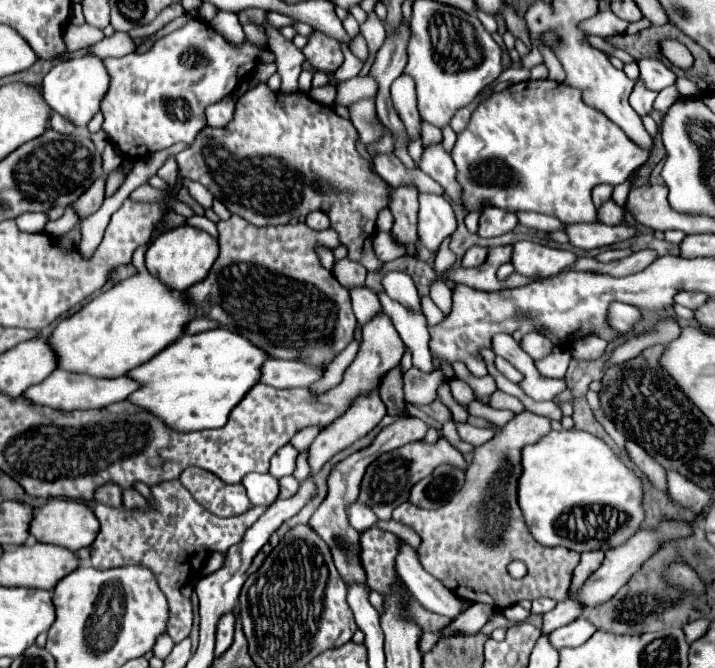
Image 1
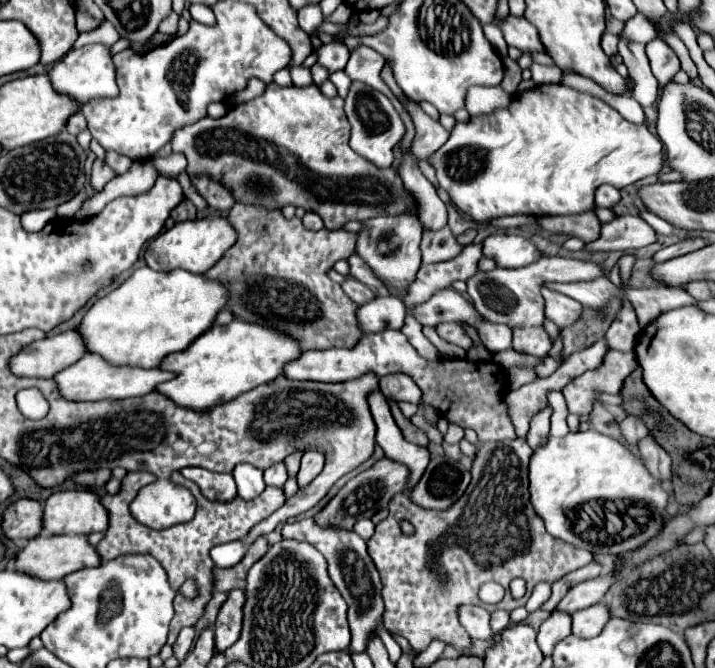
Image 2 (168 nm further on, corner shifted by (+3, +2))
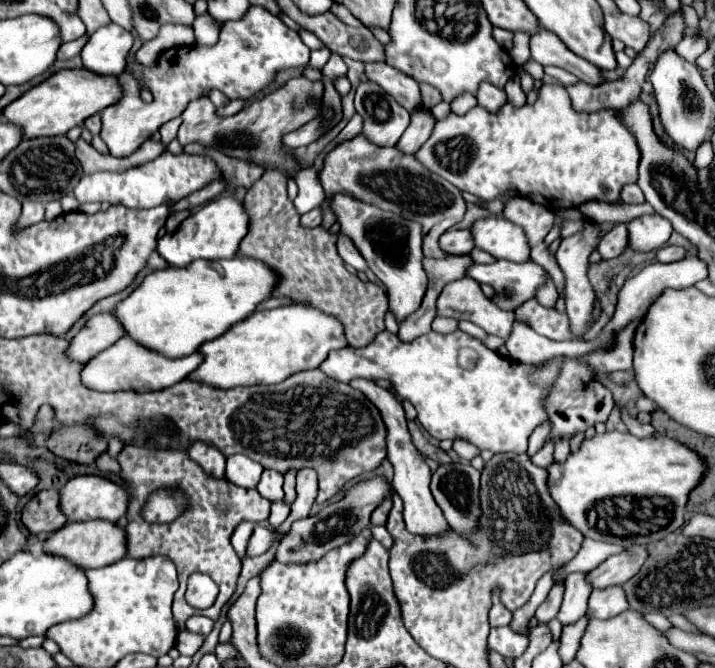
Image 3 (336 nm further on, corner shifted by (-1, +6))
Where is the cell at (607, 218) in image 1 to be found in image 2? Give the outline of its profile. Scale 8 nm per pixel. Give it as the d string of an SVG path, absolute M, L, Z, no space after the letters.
M586 210L576 216L542 216L542 218L536 218L536 222L548 232L576 236L584 242L596 240L600 232L600 220L596 218L594 210Z

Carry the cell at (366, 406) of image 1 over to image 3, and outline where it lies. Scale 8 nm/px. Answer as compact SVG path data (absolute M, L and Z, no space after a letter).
M302 468L296 474L296 500L292 504L290 516L276 530L279 533L287 533L294 520L306 518L310 514L310 508L316 500L316 490L318 490L318 480L316 480L316 472L312 468Z

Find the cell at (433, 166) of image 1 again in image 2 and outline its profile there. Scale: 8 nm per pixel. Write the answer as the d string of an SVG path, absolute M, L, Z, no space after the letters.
M410 104L406 110L416 126L412 154L416 154L416 158L430 158L448 140L448 132L442 128L440 122L428 118L418 104Z

